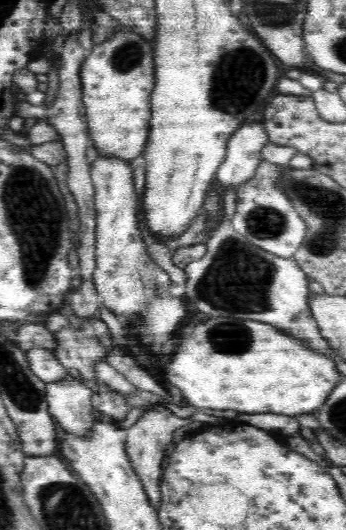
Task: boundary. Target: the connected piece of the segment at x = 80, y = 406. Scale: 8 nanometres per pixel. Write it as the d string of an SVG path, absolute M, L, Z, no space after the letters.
M70 375L62 381L46 383L46 401L52 418L62 426L65 433L84 437L92 433L93 391Z

